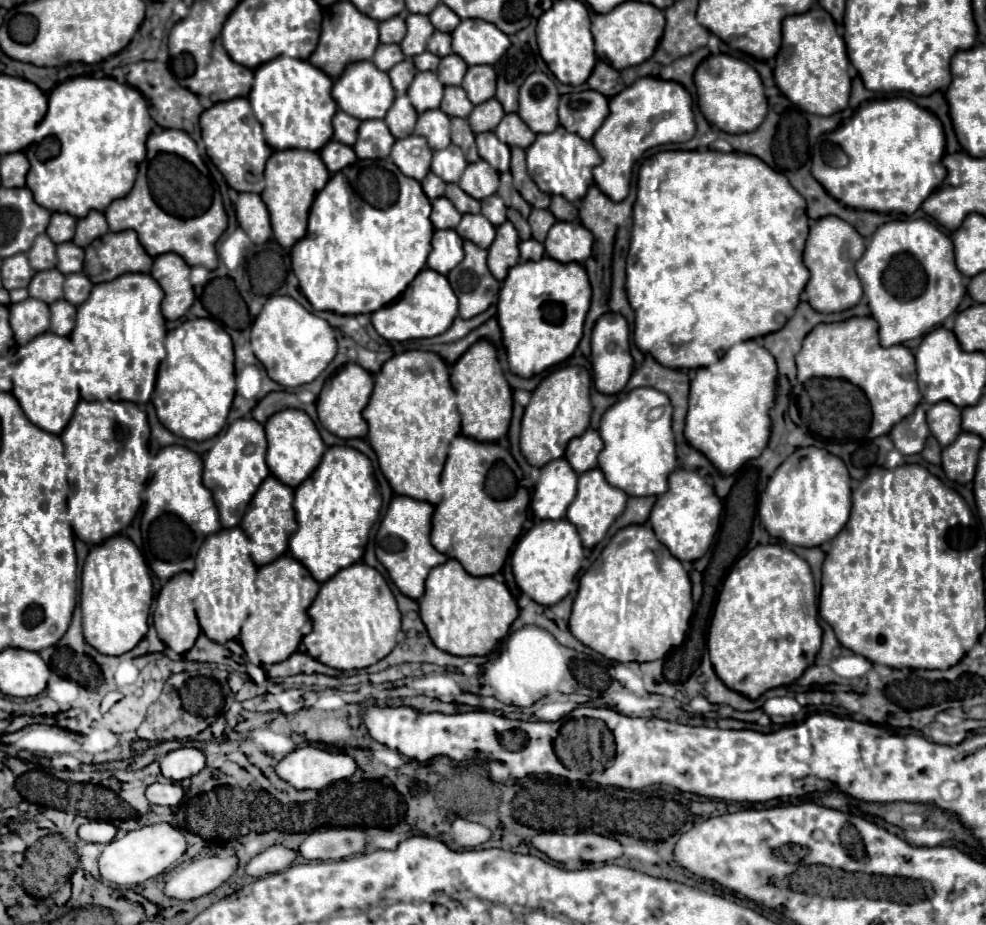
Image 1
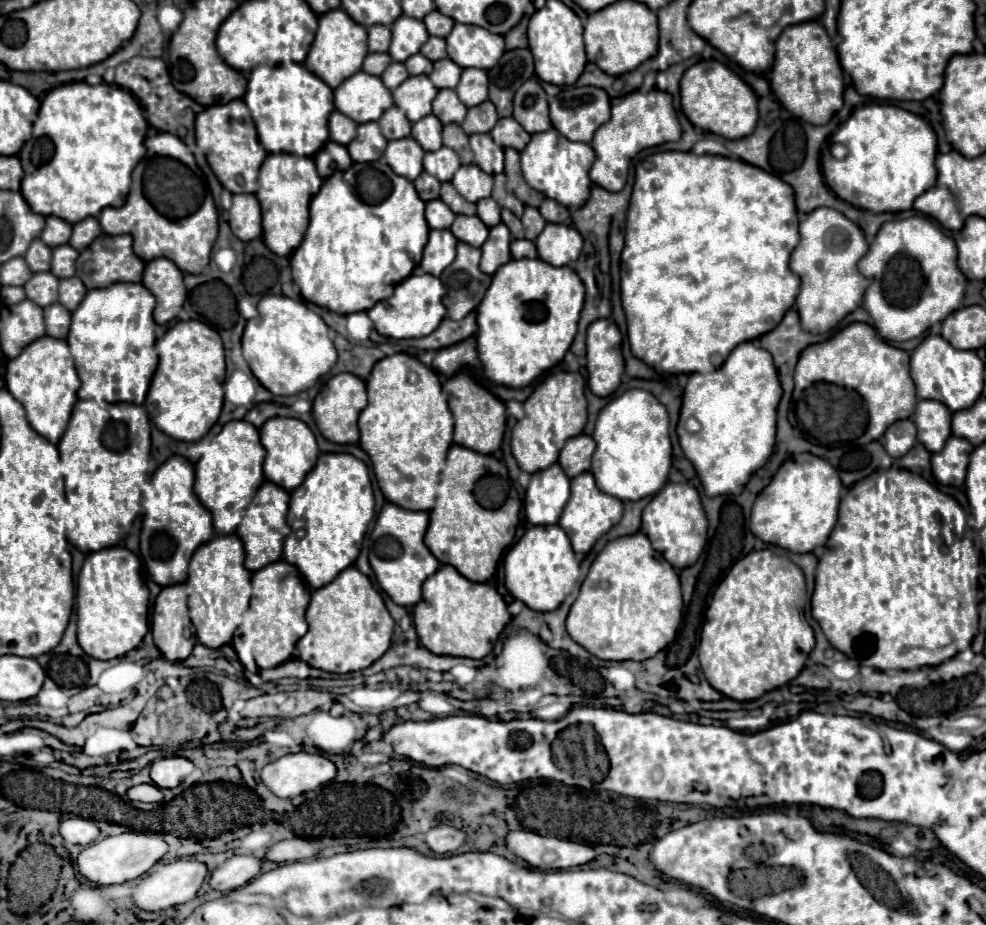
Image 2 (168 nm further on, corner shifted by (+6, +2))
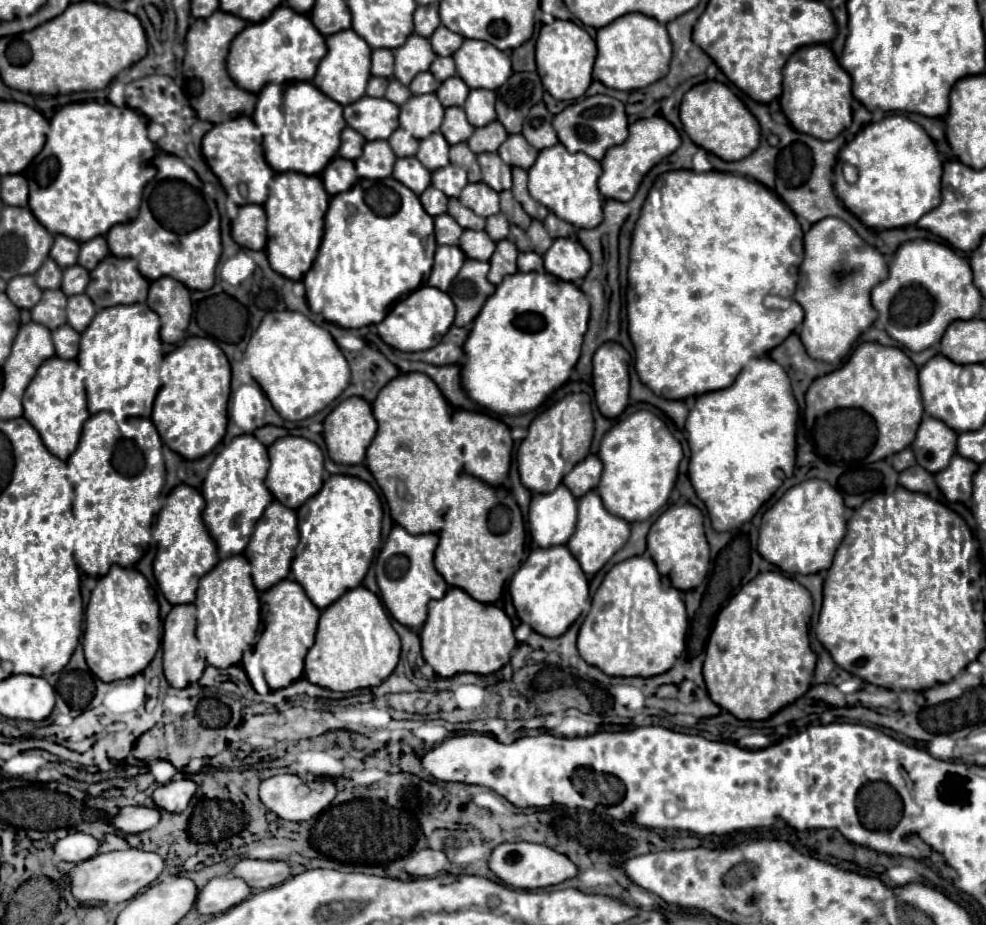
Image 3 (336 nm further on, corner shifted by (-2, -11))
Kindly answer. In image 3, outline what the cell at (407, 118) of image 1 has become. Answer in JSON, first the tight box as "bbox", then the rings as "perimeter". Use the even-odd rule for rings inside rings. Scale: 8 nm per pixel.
{"bbox":[388,129,418,157],"perimeter":[[[396,129],[390,139],[388,139],[392,151],[396,153],[396,157],[412,157],[416,155],[418,149],[418,139],[414,139],[408,131],[404,129]]]}

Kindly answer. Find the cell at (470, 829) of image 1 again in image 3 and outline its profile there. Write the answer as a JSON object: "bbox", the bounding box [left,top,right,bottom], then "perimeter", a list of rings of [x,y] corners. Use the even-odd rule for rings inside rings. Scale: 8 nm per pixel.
{"bbox":[404,849,448,877],"perimeter":[[[422,849],[420,853],[414,853],[406,863],[404,863],[404,873],[410,877],[434,877],[438,875],[444,865],[448,863],[446,855],[442,851],[434,849]]]}

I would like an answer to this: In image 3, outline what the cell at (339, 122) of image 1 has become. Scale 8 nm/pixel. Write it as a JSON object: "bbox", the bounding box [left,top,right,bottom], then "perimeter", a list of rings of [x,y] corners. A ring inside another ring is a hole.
{"bbox":[340,127,366,161],"perimeter":[[[346,127],[346,129],[344,129],[344,133],[342,133],[340,157],[354,161],[356,157],[360,157],[364,143],[366,143],[366,139],[364,139],[360,133],[356,133],[352,127]]]}

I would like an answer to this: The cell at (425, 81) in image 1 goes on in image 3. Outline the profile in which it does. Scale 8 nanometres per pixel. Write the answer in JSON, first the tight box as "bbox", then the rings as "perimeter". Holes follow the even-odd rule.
{"bbox":[400,93,444,139],"perimeter":[[[434,93],[412,95],[400,107],[400,127],[408,129],[416,139],[424,139],[440,129],[444,119],[444,107]]]}

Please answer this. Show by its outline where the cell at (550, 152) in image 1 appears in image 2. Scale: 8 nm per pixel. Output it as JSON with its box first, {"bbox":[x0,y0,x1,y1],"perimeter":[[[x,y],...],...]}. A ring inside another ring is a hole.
{"bbox":[520,128,596,206],"perimeter":[[[550,128],[548,132],[532,134],[532,140],[528,146],[520,152],[520,162],[522,162],[522,174],[528,184],[546,194],[548,198],[564,204],[564,206],[580,206],[584,200],[590,196],[590,166],[594,164],[596,154],[590,144],[584,142],[572,142],[566,136],[562,136],[556,128]]]}

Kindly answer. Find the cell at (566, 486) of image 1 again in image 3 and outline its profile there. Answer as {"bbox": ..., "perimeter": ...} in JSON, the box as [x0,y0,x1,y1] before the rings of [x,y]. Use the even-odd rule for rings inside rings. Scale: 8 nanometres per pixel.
{"bbox":[528,485,576,547],"perimeter":[[[558,485],[552,493],[532,497],[528,513],[528,529],[538,547],[566,545],[576,529],[576,499],[566,485]]]}

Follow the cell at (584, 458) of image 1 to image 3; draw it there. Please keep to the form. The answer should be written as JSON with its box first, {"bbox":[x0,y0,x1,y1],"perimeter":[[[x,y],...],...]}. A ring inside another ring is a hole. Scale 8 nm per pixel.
{"bbox":[564,455,602,499],"perimeter":[[[588,455],[584,461],[580,461],[566,477],[564,485],[572,491],[572,495],[578,499],[584,493],[596,489],[602,473],[602,461],[596,455]]]}

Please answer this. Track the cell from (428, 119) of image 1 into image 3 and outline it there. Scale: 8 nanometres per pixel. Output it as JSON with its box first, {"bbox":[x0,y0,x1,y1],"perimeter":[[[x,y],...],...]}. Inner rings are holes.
{"bbox":[416,131,448,171],"perimeter":[[[440,131],[432,133],[430,137],[420,141],[420,149],[416,153],[416,159],[428,169],[428,171],[436,171],[446,167],[448,161],[448,141],[444,141],[444,135]]]}

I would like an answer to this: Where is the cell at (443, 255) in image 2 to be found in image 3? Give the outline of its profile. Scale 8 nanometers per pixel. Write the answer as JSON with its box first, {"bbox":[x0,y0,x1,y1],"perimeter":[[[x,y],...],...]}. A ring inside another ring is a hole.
{"bbox":[428,245,464,291],"perimeter":[[[438,245],[436,249],[436,263],[432,269],[432,275],[428,279],[428,285],[446,291],[460,271],[460,265],[464,265],[464,253],[456,245]]]}

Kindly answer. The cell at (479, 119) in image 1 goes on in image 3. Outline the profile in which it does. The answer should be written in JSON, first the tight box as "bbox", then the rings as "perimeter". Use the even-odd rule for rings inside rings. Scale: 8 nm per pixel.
{"bbox":[468,121,508,155],"perimeter":[[[492,121],[486,127],[474,129],[474,135],[468,139],[468,147],[480,155],[480,153],[494,153],[498,151],[498,147],[506,141],[508,133],[502,127],[500,121]]]}

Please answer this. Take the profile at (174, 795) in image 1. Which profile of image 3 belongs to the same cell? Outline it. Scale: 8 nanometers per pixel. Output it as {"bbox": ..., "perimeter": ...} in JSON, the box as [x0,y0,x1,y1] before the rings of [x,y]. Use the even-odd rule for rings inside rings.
{"bbox":[112,807,160,833],"perimeter":[[[122,807],[112,819],[112,825],[122,833],[142,833],[158,825],[160,811],[156,807]]]}

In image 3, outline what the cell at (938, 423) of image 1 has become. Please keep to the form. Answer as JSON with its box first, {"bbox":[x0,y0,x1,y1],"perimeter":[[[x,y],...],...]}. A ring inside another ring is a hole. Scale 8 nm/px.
{"bbox":[912,415,956,473],"perimeter":[[[926,415],[918,427],[912,451],[918,465],[922,465],[930,473],[938,473],[940,469],[948,467],[948,461],[956,453],[956,433],[942,421]]]}

